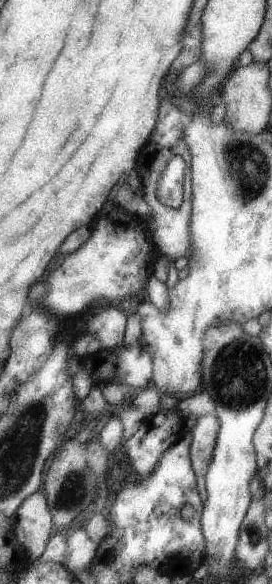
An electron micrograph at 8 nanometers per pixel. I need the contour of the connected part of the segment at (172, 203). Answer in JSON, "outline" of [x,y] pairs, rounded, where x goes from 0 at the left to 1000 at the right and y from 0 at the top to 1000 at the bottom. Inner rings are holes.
{"outline":[[[654,265],[636,267],[603,289],[596,305],[585,310],[577,330],[585,341],[614,354],[651,356],[669,349],[676,288],[684,288],[684,277]]]}

